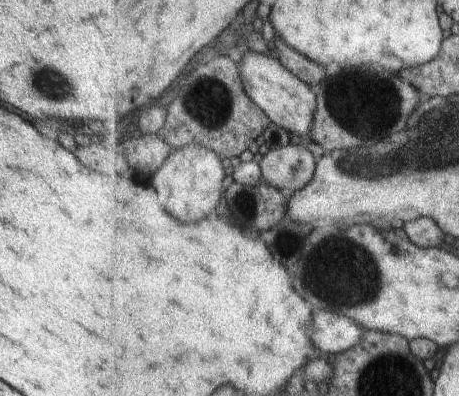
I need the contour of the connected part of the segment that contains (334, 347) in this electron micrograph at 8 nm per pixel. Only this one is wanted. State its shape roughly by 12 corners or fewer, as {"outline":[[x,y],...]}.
{"outline":[[334,311],[316,313],[316,346],[343,354],[367,328]]}

